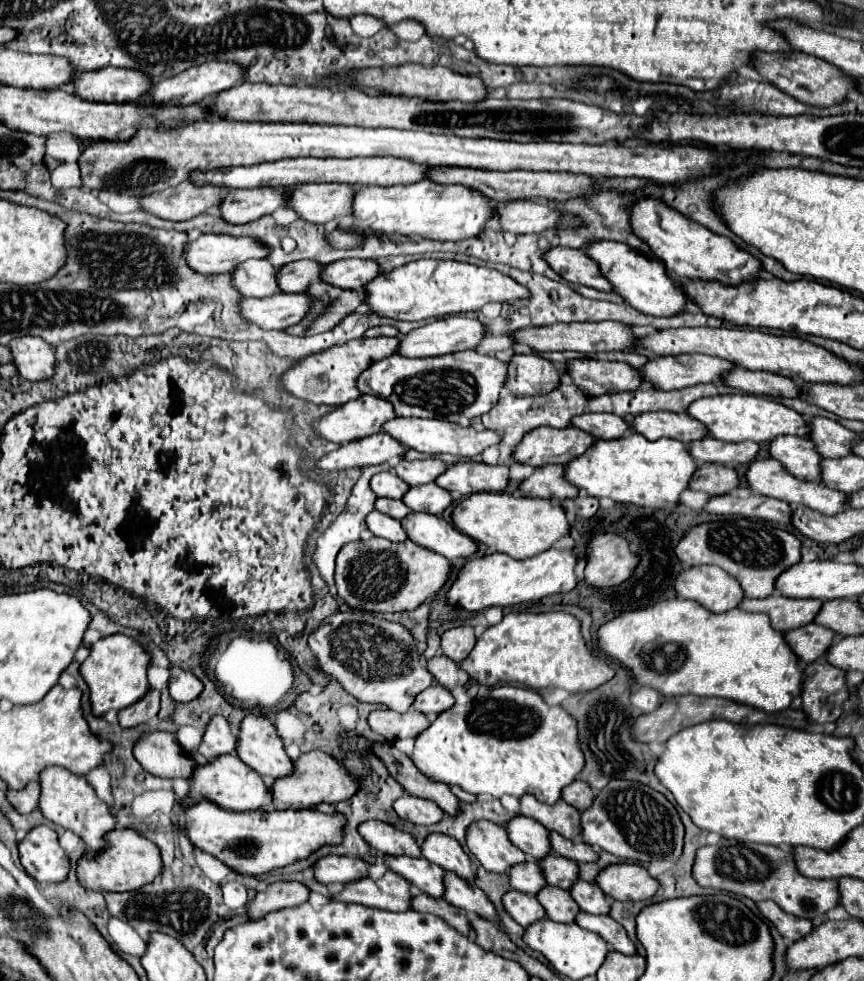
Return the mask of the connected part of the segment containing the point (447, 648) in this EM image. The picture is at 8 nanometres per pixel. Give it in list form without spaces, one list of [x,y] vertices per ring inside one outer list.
[[[459,626],[459,628],[451,628],[445,630],[441,634],[441,654],[445,654],[447,658],[451,658],[453,662],[461,662],[467,654],[469,648],[473,648],[475,644],[475,632],[471,626]]]

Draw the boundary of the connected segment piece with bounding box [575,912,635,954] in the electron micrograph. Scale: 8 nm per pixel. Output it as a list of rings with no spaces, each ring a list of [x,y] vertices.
[[[579,912],[575,918],[575,924],[579,924],[585,930],[597,932],[613,950],[621,954],[635,954],[635,944],[629,940],[625,928],[617,924],[613,918],[605,914],[589,914],[589,912]]]

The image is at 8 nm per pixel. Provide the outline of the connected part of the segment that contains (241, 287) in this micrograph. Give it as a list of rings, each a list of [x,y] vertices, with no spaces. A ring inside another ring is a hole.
[[[245,260],[231,272],[231,282],[241,296],[265,298],[279,292],[275,272],[277,268],[273,268],[267,260]]]

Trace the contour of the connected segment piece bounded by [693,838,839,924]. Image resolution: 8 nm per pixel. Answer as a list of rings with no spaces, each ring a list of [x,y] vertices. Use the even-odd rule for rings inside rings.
[[[721,838],[717,846],[703,846],[697,850],[695,856],[693,878],[701,886],[727,890],[751,898],[755,902],[773,900],[785,912],[799,918],[815,920],[817,924],[825,920],[827,910],[839,904],[837,880],[805,878],[799,872],[795,872],[795,862],[789,850],[781,850],[765,844],[743,844],[737,840]],[[719,852],[721,852],[721,868],[719,868]]]

